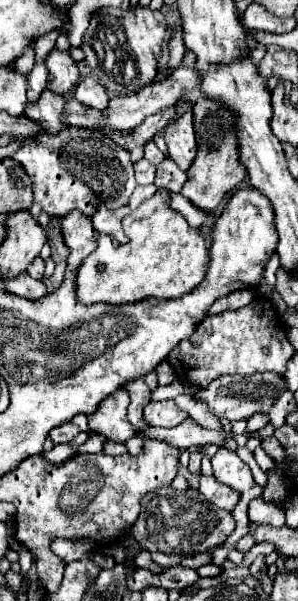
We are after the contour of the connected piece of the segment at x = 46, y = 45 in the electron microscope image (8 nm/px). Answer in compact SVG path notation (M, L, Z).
M53 30L42 35L34 42L36 64L44 62L48 53L55 47L58 36L59 32Z

